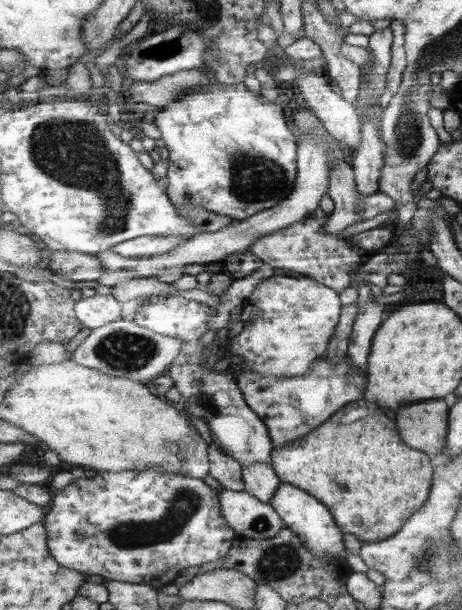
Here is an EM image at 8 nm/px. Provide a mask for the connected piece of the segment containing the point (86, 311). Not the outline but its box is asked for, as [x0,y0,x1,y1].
[75,293,122,331]

